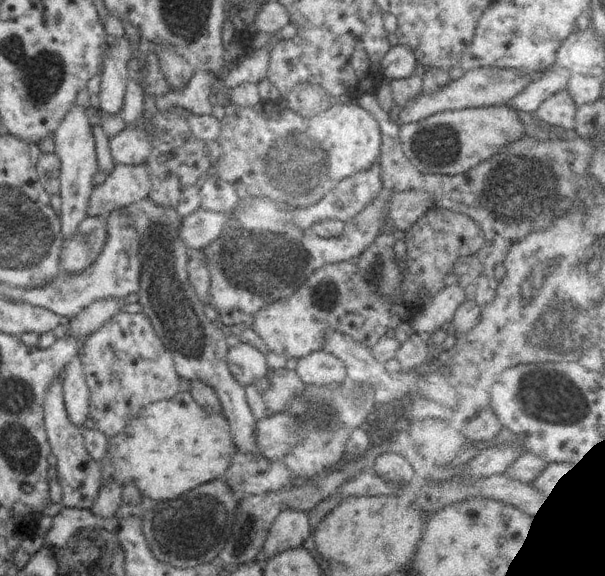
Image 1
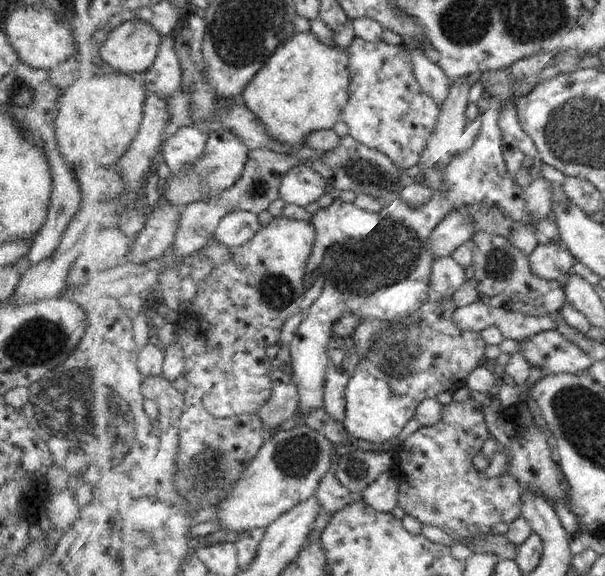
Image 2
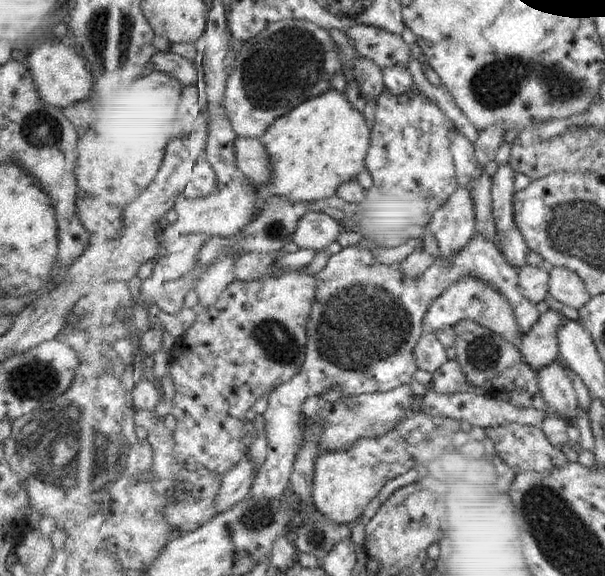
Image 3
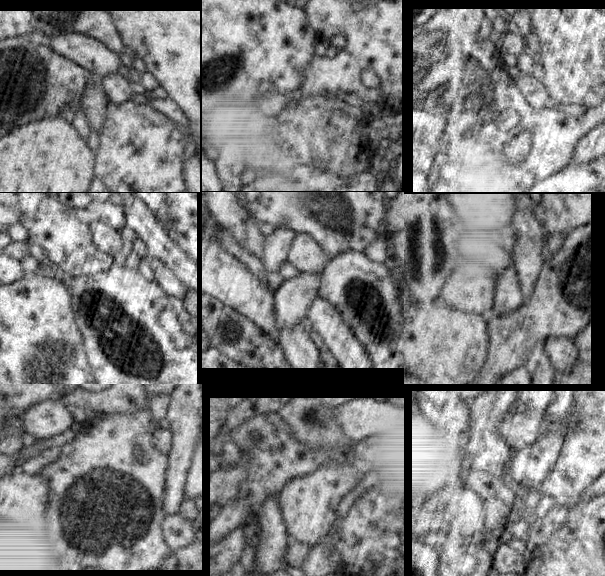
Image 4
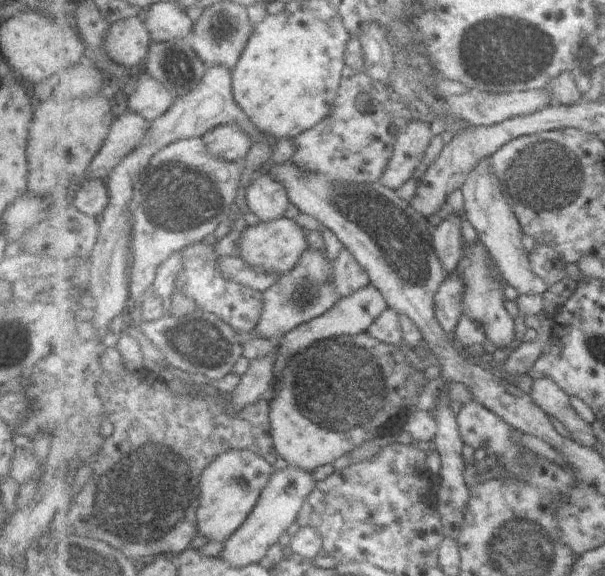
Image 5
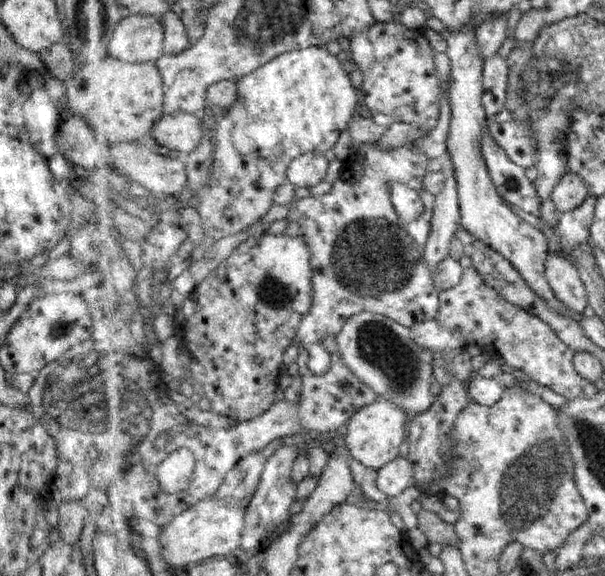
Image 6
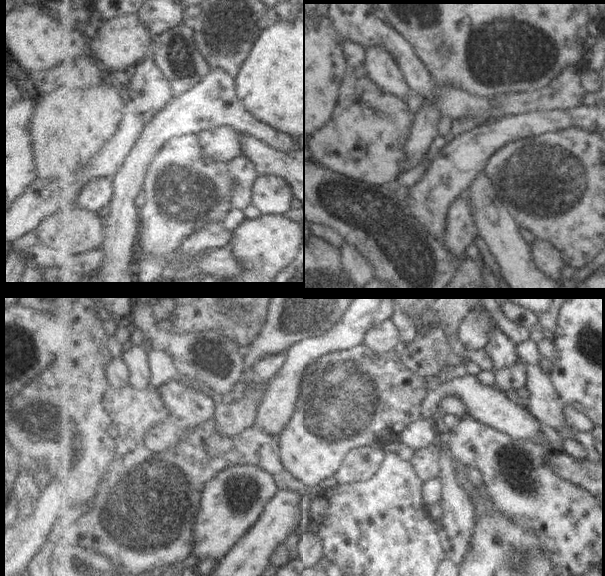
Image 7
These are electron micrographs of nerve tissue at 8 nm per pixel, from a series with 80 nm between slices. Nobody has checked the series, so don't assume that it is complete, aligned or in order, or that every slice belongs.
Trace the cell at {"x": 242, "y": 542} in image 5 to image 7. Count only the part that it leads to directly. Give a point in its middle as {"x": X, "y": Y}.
{"x": 246, "y": 564}

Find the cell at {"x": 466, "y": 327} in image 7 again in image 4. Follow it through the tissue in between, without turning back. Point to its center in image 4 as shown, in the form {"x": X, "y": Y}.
{"x": 294, "y": 297}

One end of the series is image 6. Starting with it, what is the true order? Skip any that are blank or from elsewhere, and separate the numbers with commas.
6, 4, 3, 2, 1, 7, 5

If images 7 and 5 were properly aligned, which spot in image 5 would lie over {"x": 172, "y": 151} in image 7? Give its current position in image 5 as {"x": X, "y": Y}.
{"x": 166, "y": 158}

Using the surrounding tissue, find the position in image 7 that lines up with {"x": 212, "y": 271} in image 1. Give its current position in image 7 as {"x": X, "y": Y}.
{"x": 350, "y": 261}

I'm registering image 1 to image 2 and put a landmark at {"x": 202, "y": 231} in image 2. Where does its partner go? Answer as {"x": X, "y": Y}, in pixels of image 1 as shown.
{"x": 350, "y": 386}

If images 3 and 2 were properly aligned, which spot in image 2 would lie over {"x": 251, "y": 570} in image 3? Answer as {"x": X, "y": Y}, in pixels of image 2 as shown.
{"x": 295, "y": 507}

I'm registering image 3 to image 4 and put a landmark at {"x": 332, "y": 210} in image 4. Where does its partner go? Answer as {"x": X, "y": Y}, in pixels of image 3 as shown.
{"x": 598, "y": 243}

